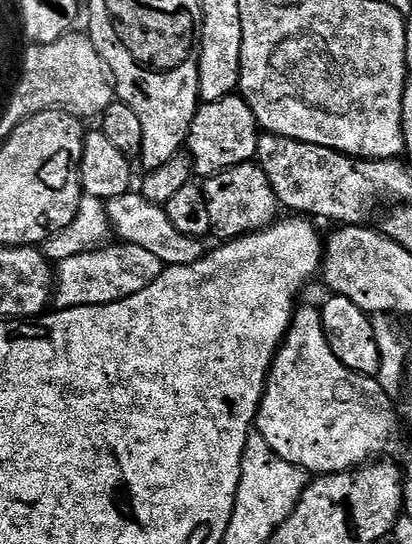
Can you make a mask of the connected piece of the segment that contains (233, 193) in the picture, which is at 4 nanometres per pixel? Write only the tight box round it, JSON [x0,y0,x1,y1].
[203,162,278,240]

